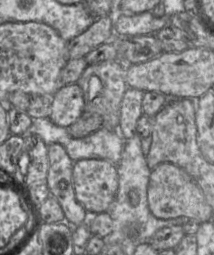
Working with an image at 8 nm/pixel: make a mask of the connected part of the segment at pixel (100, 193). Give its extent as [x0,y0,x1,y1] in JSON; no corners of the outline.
[74,159,119,214]

